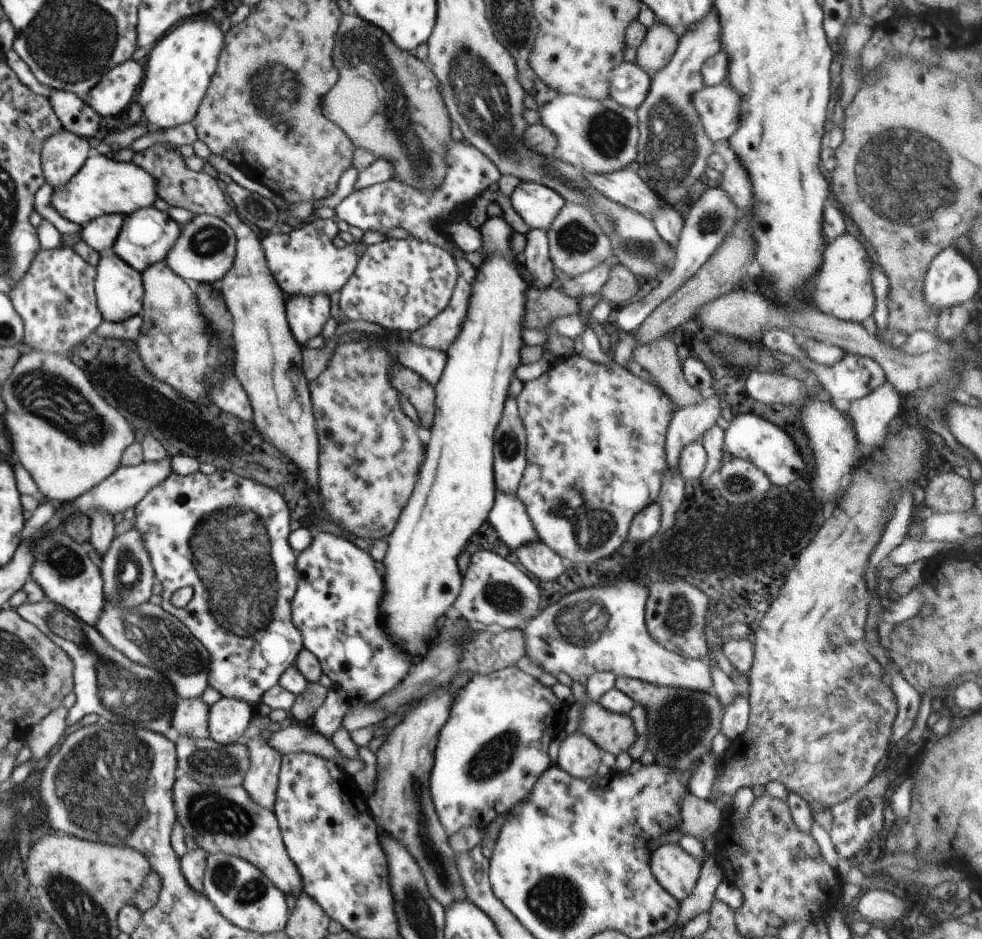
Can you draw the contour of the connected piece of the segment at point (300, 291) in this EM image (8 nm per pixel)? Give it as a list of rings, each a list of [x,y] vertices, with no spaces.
[[[316,219],[302,228],[292,228],[290,233],[270,233],[261,240],[267,265],[286,297],[318,293],[330,296],[340,290],[354,274],[368,245],[361,240],[358,243],[348,243],[343,248],[336,248],[332,243],[334,236],[340,232],[336,224],[333,219]]]

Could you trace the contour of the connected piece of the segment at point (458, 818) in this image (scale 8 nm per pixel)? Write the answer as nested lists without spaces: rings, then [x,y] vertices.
[[[517,665],[503,668],[502,670],[493,672],[491,675],[474,675],[455,696],[456,699],[453,700],[452,706],[450,707],[448,720],[439,732],[437,747],[434,751],[434,764],[429,778],[432,802],[448,837],[464,827],[475,826],[483,829],[484,826],[492,823],[496,816],[508,814],[516,803],[522,801],[525,796],[529,794],[536,784],[538,777],[552,765],[550,756],[548,755],[548,746],[550,746],[553,738],[563,730],[566,724],[566,714],[569,710],[568,703],[558,699],[556,695],[554,695],[551,687],[543,685],[538,679],[522,672]]]

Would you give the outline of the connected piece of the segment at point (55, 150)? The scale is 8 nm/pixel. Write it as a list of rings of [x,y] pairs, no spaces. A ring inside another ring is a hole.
[[[63,128],[44,141],[41,165],[45,182],[54,189],[63,187],[93,153],[88,139],[76,136]]]

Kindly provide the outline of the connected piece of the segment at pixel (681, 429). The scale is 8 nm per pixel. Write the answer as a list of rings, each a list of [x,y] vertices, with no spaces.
[[[713,390],[701,403],[679,408],[672,415],[665,436],[665,455],[670,470],[678,468],[682,449],[716,425],[720,415],[721,404]]]

